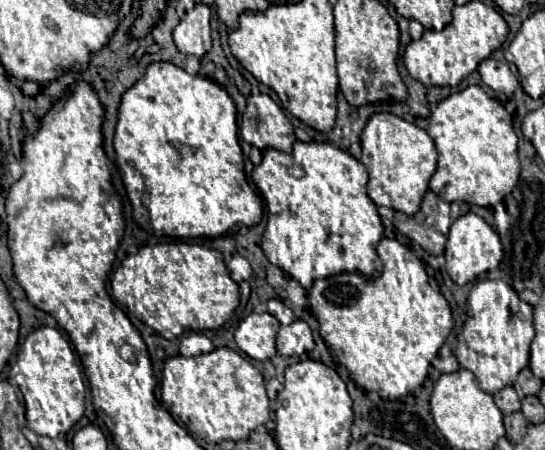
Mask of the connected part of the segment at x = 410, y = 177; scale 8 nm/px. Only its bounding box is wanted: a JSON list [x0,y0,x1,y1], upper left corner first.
[361,112,437,214]

